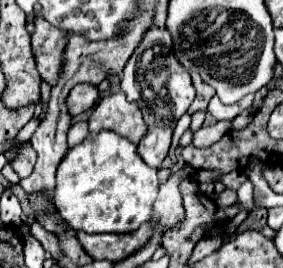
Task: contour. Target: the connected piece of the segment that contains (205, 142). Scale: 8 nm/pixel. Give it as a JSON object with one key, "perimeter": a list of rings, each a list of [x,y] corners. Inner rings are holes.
{"perimeter":[[[216,122],[212,126],[202,126],[200,130],[194,132],[192,146],[196,146],[196,148],[208,148],[214,142],[218,142],[228,130],[230,130],[230,122]]]}

